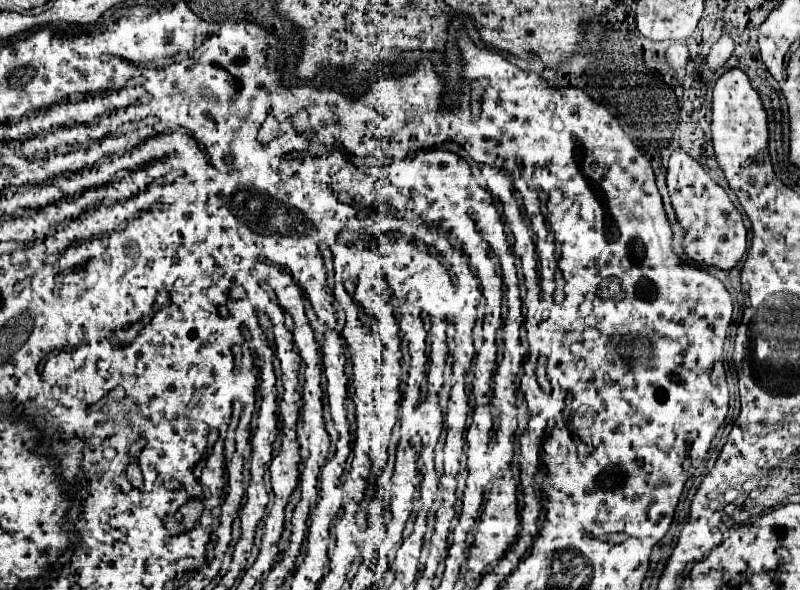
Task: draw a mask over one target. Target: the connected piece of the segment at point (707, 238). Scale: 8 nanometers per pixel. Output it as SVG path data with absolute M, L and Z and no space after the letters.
M683 150L673 152L669 158L667 188L677 222L683 230L683 254L703 268L719 268L725 272L735 268L747 252L747 228L741 212L733 206L727 192L701 168L695 158L687 156Z

